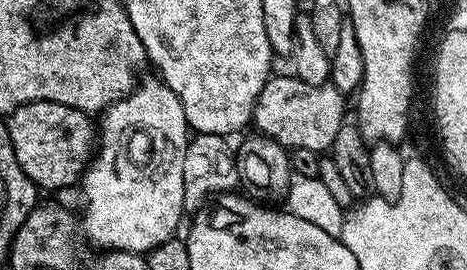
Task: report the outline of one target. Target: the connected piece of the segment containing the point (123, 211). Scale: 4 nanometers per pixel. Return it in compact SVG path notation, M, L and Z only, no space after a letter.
M144 79L131 95L124 100L110 104L102 113L97 128L97 151L81 177L83 188L83 216L81 212L81 232L99 247L112 252L137 252L150 254L157 246L172 239L179 228L175 220L185 216L183 206L183 167L185 150L189 139L189 129L185 110L164 84L162 79Z

